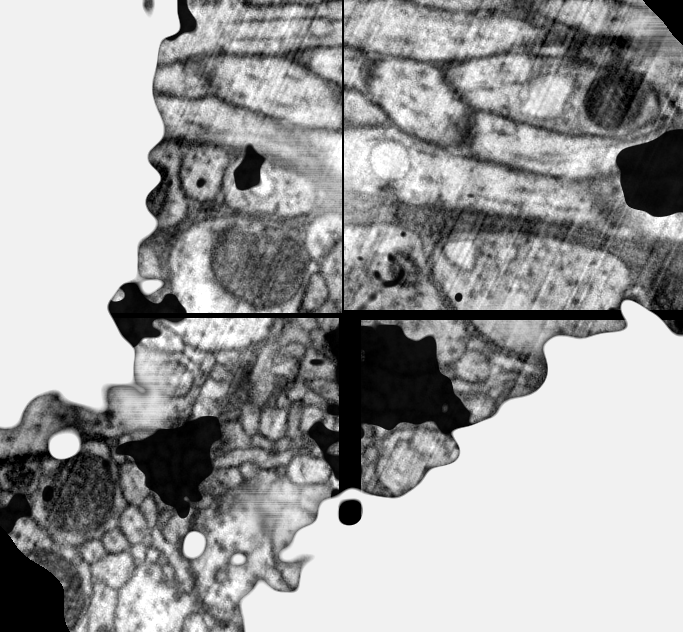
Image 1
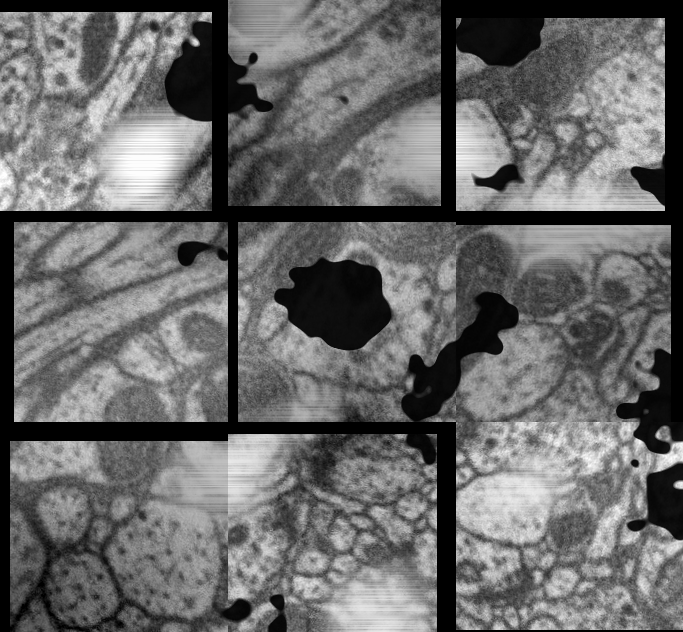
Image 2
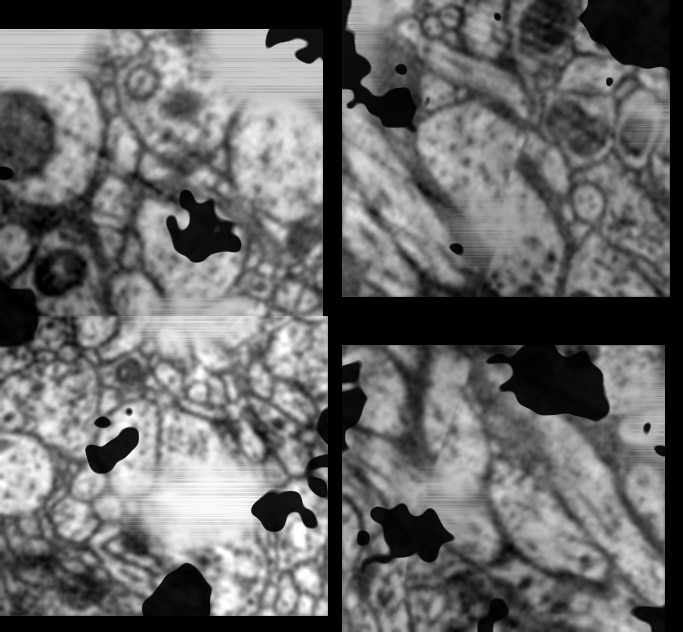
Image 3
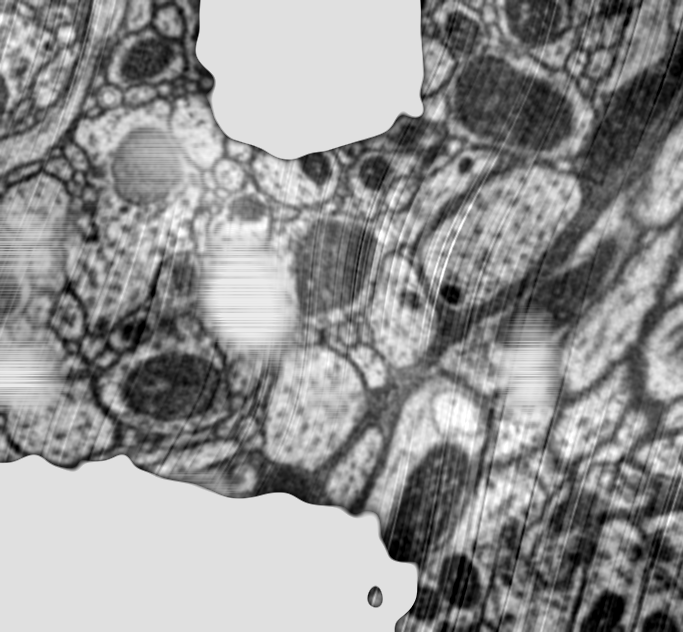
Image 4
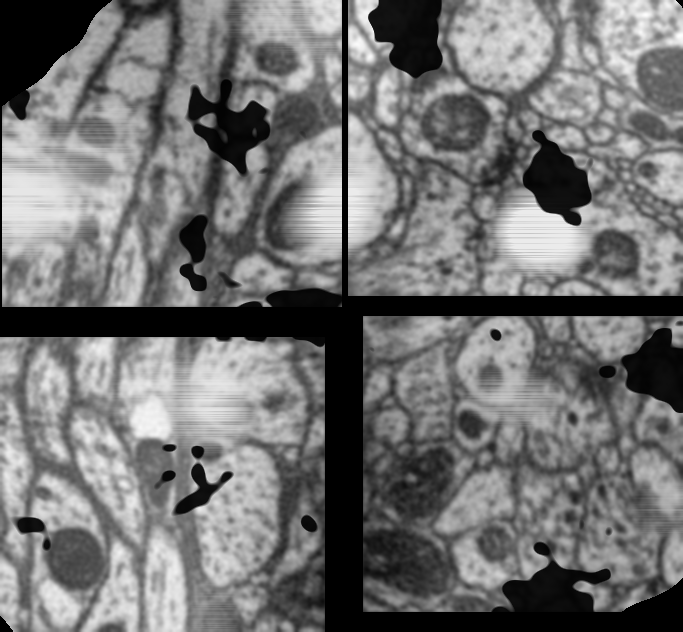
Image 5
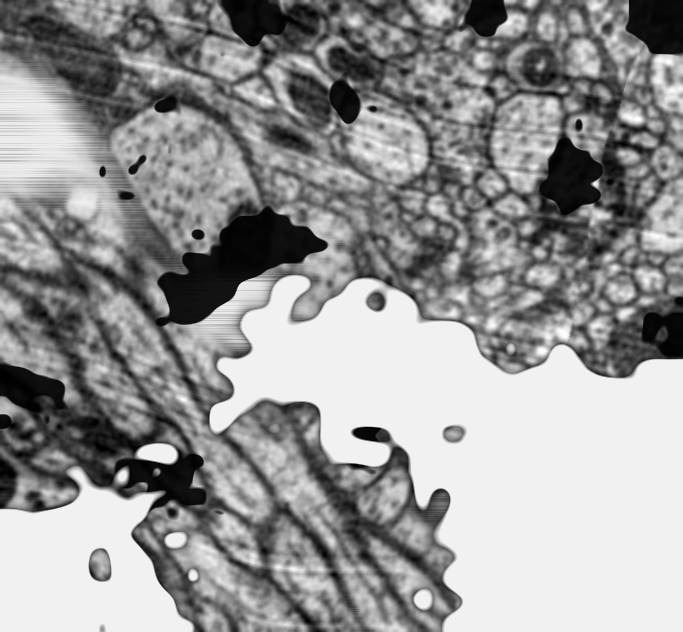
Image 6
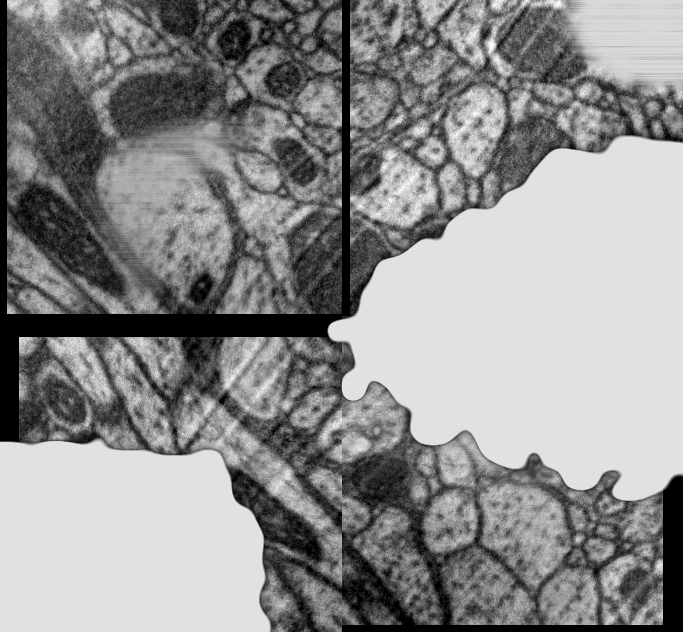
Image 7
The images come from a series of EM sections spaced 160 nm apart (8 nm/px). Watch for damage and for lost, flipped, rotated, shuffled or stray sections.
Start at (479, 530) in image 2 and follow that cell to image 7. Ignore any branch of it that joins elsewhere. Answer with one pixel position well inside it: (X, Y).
(475, 122)

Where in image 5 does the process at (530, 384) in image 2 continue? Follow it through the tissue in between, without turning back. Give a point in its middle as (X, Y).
(498, 357)

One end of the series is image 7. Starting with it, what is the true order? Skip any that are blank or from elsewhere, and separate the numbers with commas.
7, 4, 5, 3, 1, 6, 2

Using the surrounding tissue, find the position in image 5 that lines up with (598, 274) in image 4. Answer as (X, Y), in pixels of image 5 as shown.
(157, 548)

